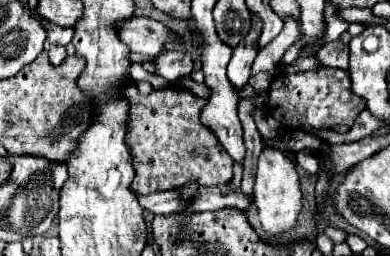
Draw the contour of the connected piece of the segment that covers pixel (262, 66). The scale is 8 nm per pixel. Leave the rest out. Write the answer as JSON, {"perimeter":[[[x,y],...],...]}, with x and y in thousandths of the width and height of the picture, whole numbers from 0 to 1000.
{"perimeter":[[[733,70],[728,78],[728,117],[677,188],[667,188],[651,258],[646,258],[646,293],[662,281],[687,281],[697,297],[713,289],[713,250],[728,219],[728,203],[738,195],[738,180],[749,180],[764,148],[764,86],[754,70]]]}

